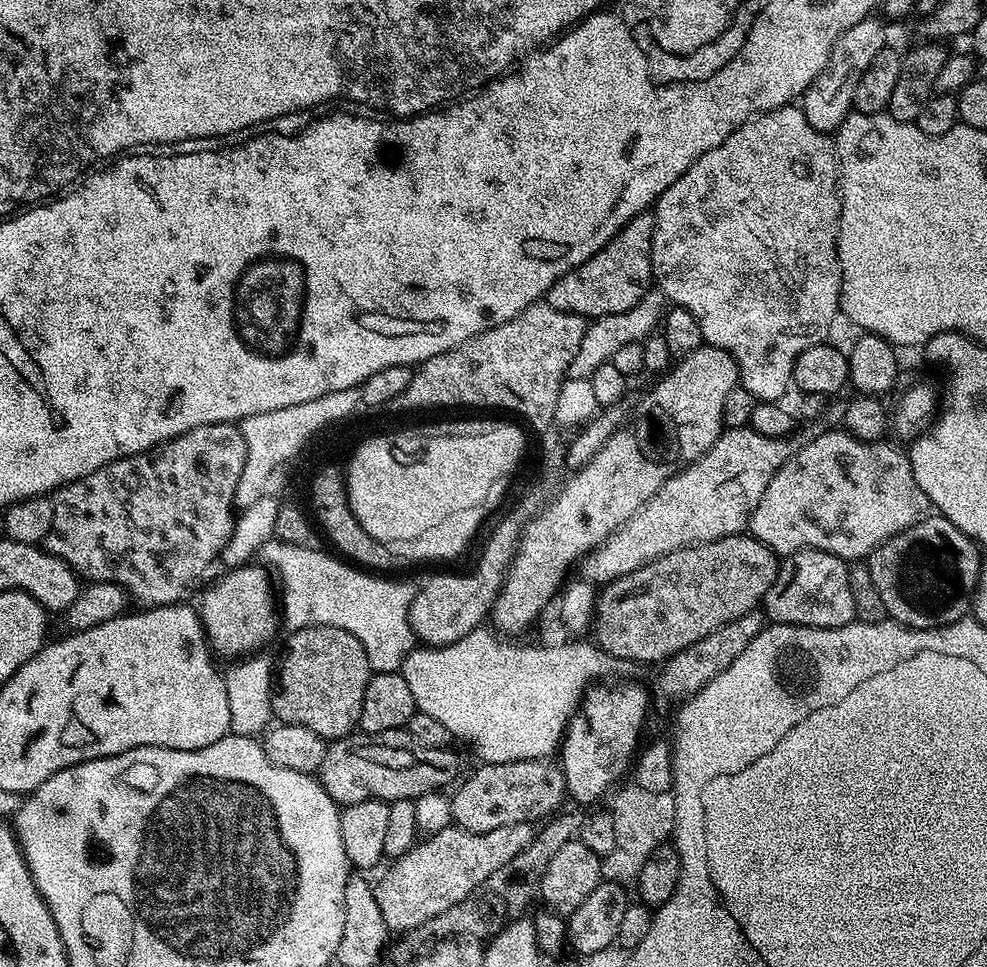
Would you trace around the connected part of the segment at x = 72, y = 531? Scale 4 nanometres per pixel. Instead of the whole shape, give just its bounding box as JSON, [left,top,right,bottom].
[42,423,246,609]

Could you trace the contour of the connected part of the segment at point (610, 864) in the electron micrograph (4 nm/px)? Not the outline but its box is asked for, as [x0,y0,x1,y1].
[601,782,676,884]

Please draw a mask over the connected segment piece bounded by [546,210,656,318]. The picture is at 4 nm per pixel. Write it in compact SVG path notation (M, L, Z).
M649 210L630 218L626 226L598 254L586 258L582 266L559 276L550 286L546 302L563 312L578 314L585 318L597 318L610 314L622 314L638 302L653 287L652 275L652 239L656 213Z

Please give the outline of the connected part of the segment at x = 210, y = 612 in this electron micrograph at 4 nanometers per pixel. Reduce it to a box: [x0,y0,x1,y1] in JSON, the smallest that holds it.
[198,562,278,658]

